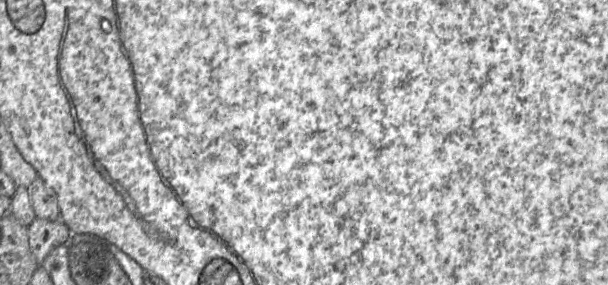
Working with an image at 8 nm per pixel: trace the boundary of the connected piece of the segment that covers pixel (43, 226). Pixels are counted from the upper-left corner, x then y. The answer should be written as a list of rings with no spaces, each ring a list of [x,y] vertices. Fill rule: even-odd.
[[[36,217],[27,228],[29,246],[39,265],[55,247],[70,243],[72,233],[61,219],[50,221]]]

